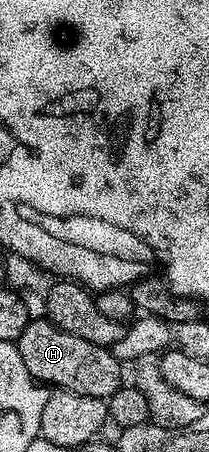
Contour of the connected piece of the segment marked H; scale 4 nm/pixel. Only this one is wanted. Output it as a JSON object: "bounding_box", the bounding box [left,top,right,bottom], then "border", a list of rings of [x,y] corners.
{"bounding_box":[16,317,124,400],"border":[[[47,317],[30,321],[16,345],[20,360],[24,360],[24,368],[28,368],[35,382],[47,387],[108,400],[124,385],[124,366],[114,357],[113,349],[80,340],[80,336],[64,332]]]}

